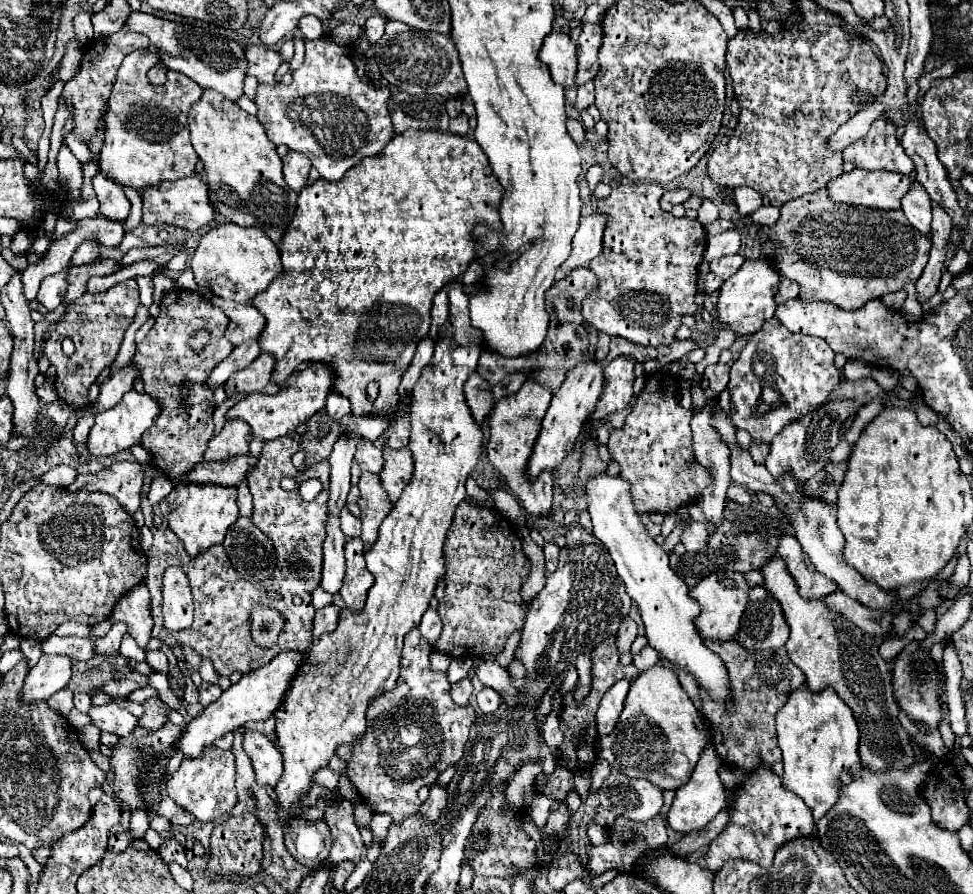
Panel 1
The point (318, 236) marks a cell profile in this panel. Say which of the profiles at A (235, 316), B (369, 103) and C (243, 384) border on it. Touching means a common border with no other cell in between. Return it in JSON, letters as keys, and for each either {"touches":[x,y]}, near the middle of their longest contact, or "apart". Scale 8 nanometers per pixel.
{"A":{"touches":[262,315]},"B":{"touches":[358,162]},"C":{"touches":[274,362]}}

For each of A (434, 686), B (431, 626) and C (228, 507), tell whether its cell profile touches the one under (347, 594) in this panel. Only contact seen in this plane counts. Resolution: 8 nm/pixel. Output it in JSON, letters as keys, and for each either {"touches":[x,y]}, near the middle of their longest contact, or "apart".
{"A":"apart","B":"apart","C":"apart"}

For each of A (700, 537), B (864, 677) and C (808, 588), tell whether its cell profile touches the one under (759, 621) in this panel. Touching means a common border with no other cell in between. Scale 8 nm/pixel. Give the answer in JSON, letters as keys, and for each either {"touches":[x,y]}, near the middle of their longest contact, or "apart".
{"A":"apart","B":{"touches":[782,611]},"C":"apart"}

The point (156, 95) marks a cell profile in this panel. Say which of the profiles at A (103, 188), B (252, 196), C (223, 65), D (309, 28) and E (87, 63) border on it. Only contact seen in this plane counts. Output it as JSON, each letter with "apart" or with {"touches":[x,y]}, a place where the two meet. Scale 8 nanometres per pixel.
{"A":{"touches":[109,178]},"B":{"touches":[188,126]},"C":{"touches":[187,76]},"D":"apart","E":{"touches":[114,80]}}

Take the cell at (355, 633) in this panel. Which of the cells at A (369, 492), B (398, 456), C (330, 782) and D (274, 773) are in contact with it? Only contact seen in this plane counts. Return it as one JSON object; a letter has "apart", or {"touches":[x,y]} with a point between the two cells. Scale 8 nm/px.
{"A":{"touches":[378,527]},"B":{"touches":[410,476]},"C":{"touches":[316,773]},"D":{"touches":[282,767]}}

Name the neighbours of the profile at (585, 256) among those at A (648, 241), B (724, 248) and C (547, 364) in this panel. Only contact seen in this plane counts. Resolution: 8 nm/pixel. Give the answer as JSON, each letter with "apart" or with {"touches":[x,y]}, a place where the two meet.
{"A":{"touches":[602,235]},"B":"apart","C":{"touches":[571,270]}}

